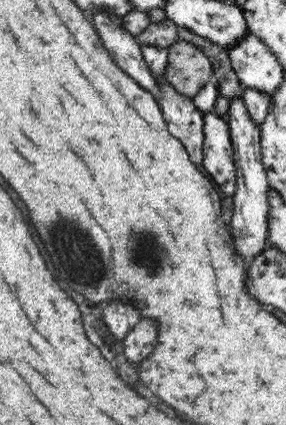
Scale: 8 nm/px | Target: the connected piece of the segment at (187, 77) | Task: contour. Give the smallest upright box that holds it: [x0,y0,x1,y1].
[166,40,213,98]

